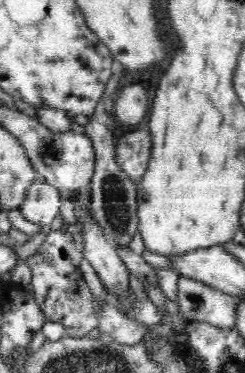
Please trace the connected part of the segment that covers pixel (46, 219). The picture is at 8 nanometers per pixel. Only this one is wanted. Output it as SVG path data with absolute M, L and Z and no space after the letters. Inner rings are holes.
M35 180L19 210L27 220L41 226L53 224L53 220L61 216L61 194L58 187L44 180Z

